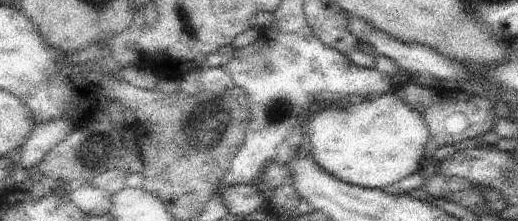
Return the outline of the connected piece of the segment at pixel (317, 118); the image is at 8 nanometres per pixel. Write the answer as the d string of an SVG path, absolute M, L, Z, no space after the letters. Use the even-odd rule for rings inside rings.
M389 92L380 96L376 95L376 97L374 97L374 99L371 101L368 98L367 101L364 101L364 103L358 103L358 105L340 104L335 106L330 105L328 107L315 108L312 112L312 115L306 122L306 128L311 137L310 148L312 149L313 153L312 157L314 157L317 165L321 169L324 169L329 175L332 175L335 179L362 188L386 187L392 185L393 183L402 181L409 175L417 173L421 169L424 160L426 159L426 151L428 149L427 146L431 139L429 128L426 126L422 115L419 115L414 109L411 109L401 95L394 95L394 93Z

